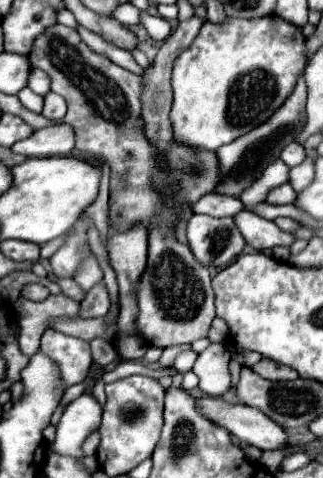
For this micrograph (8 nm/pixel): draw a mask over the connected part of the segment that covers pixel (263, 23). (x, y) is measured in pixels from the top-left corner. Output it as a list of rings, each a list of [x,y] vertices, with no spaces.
[[[226,17],[222,25],[206,21],[196,35],[196,41],[174,61],[174,103],[170,111],[170,121],[176,141],[210,151],[232,143],[240,135],[264,123],[290,97],[304,67],[306,37],[302,35],[300,27],[284,21],[282,17],[256,17],[252,21],[242,17]]]

